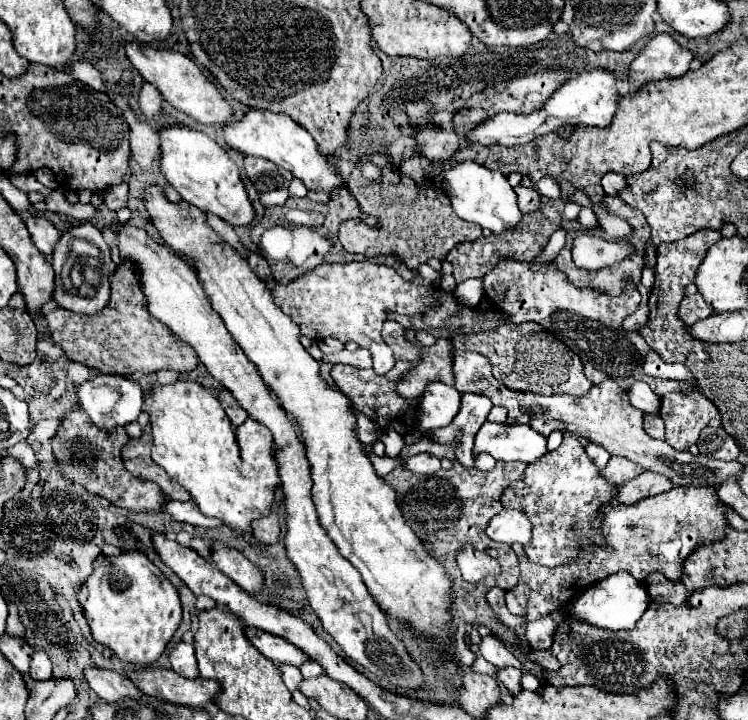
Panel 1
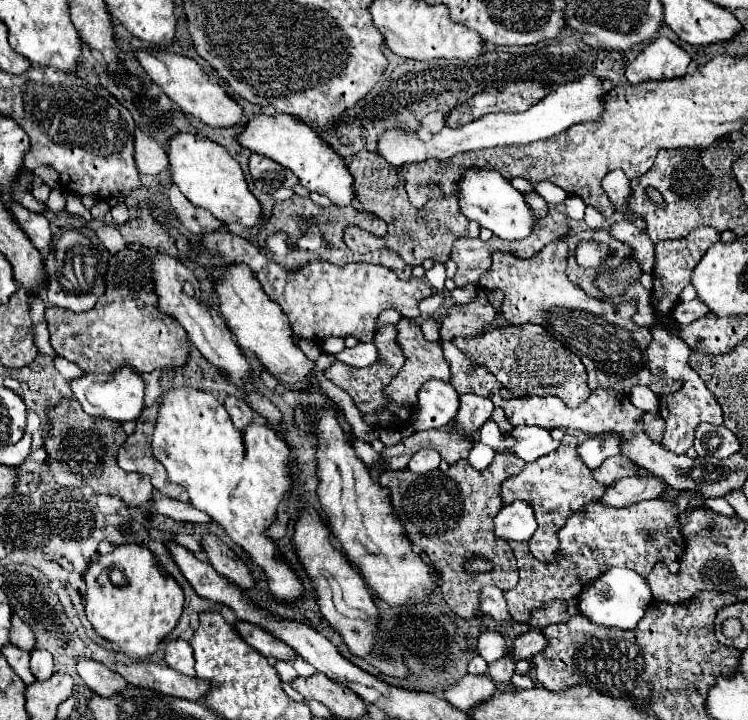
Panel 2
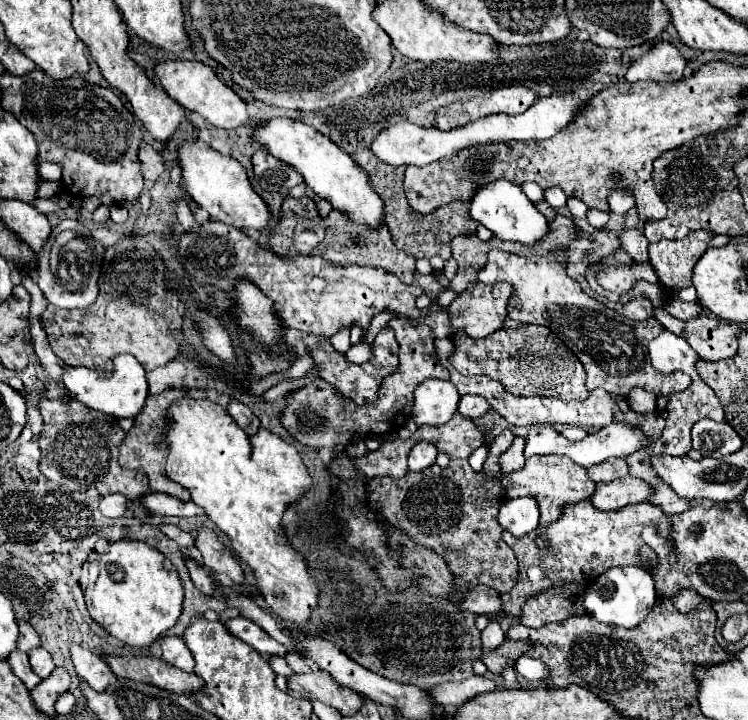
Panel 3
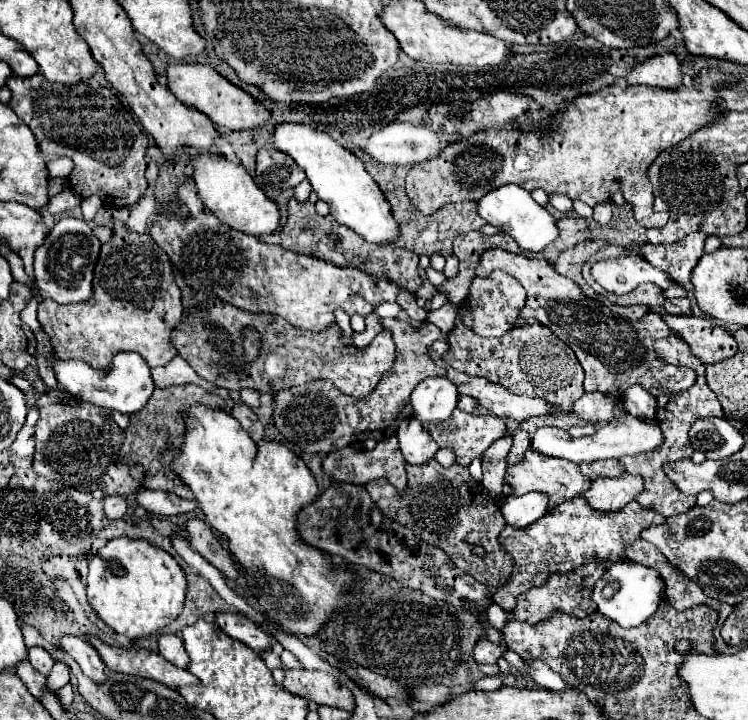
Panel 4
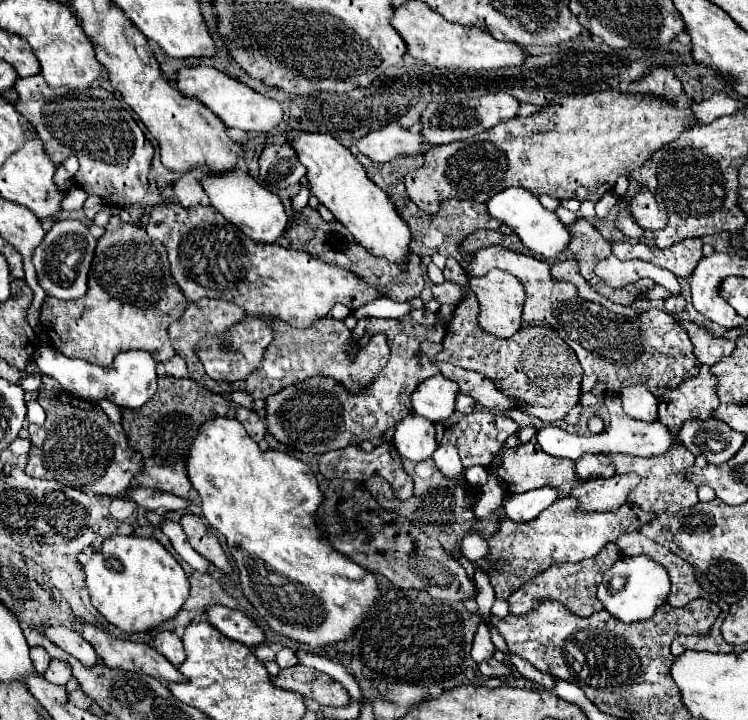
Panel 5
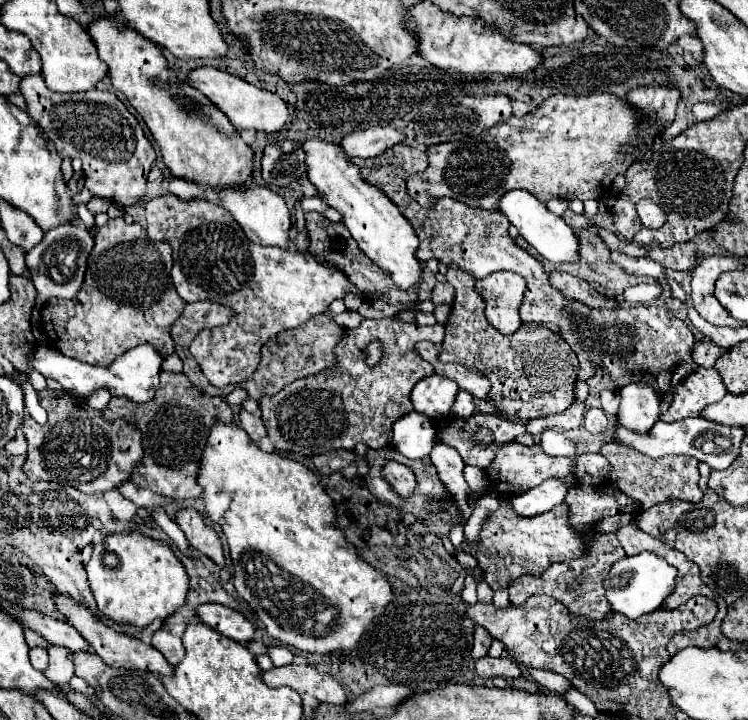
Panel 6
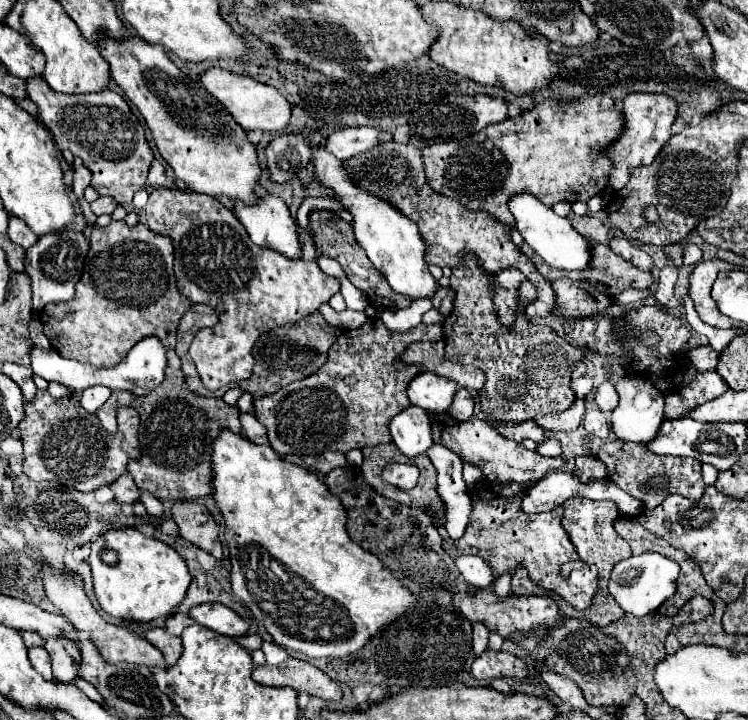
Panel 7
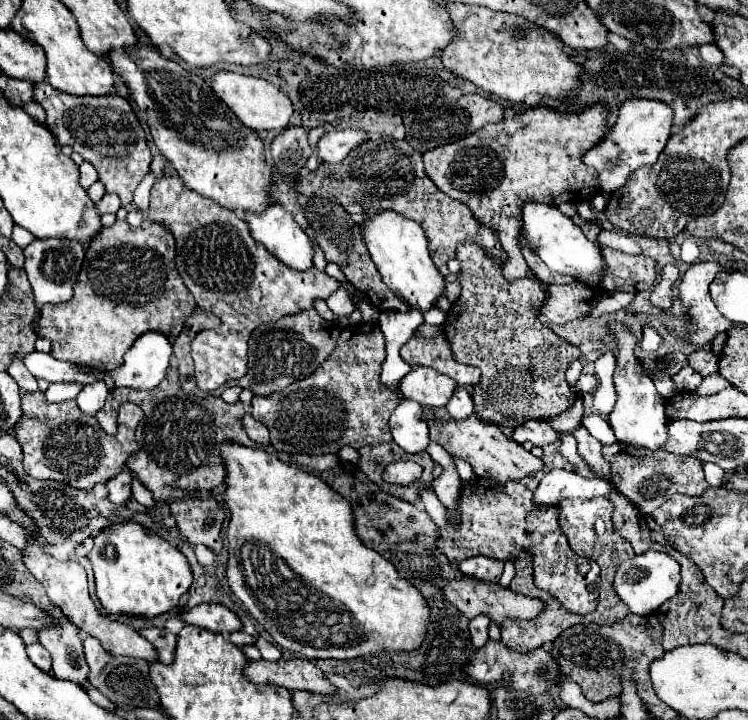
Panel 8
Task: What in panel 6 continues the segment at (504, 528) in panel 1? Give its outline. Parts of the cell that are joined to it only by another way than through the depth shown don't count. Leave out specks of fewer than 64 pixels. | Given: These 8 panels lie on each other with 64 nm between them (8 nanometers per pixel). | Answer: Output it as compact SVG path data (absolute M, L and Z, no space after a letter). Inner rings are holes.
M546 480L544 484L514 496L512 510L522 518L530 518L530 516L548 512L566 498L568 490L570 490L570 486L560 484L560 480Z

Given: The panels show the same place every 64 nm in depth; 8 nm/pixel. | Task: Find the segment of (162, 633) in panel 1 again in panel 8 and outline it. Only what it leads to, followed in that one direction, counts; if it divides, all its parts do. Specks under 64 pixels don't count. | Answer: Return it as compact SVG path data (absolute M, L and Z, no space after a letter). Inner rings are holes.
M122 522L102 530L94 538L88 560L96 578L96 596L110 614L160 616L176 608L192 584L192 570L186 556L160 536L146 534L136 522Z

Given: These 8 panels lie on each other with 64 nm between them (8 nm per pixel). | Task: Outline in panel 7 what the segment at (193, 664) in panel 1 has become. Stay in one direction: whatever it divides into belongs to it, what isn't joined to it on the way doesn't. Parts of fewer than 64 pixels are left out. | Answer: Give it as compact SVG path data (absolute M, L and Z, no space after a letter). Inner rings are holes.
M152 628L152 630L148 630L146 640L150 644L154 644L164 654L168 666L174 666L178 662L178 658L182 656L182 642L180 642L180 638L168 634L164 628Z

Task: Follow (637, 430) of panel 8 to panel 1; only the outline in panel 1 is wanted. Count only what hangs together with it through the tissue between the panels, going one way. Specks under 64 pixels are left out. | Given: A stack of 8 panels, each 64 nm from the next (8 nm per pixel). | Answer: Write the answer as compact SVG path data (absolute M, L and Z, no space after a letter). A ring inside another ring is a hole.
M636 382L630 390L628 390L630 402L634 404L634 408L638 408L644 414L654 414L660 410L660 398L652 392L652 388L646 382Z

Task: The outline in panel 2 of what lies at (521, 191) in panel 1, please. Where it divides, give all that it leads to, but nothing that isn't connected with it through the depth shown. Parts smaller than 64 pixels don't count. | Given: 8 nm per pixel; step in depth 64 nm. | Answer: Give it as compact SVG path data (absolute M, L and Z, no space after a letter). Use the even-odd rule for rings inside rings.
M536 192L524 195L528 206L533 210L536 217L541 218L548 214L549 209L544 199Z

